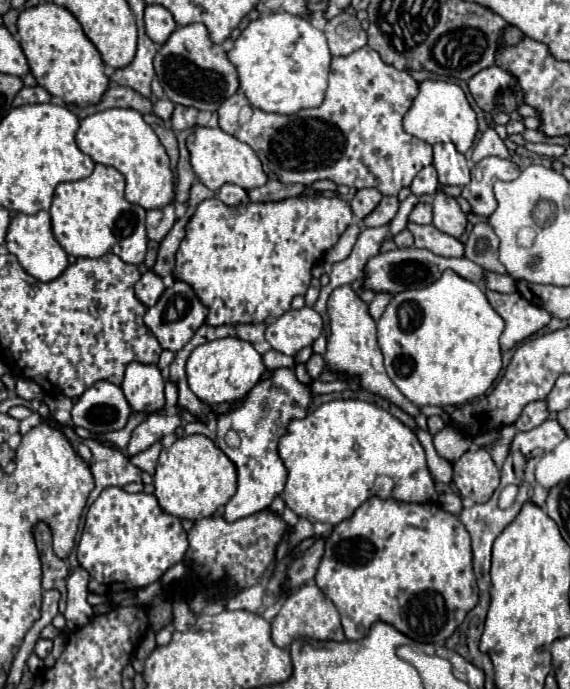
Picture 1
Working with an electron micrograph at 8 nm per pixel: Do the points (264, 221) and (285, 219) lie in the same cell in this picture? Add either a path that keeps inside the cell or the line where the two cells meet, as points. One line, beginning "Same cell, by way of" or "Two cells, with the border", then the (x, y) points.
Same cell, by way of (270, 217)

